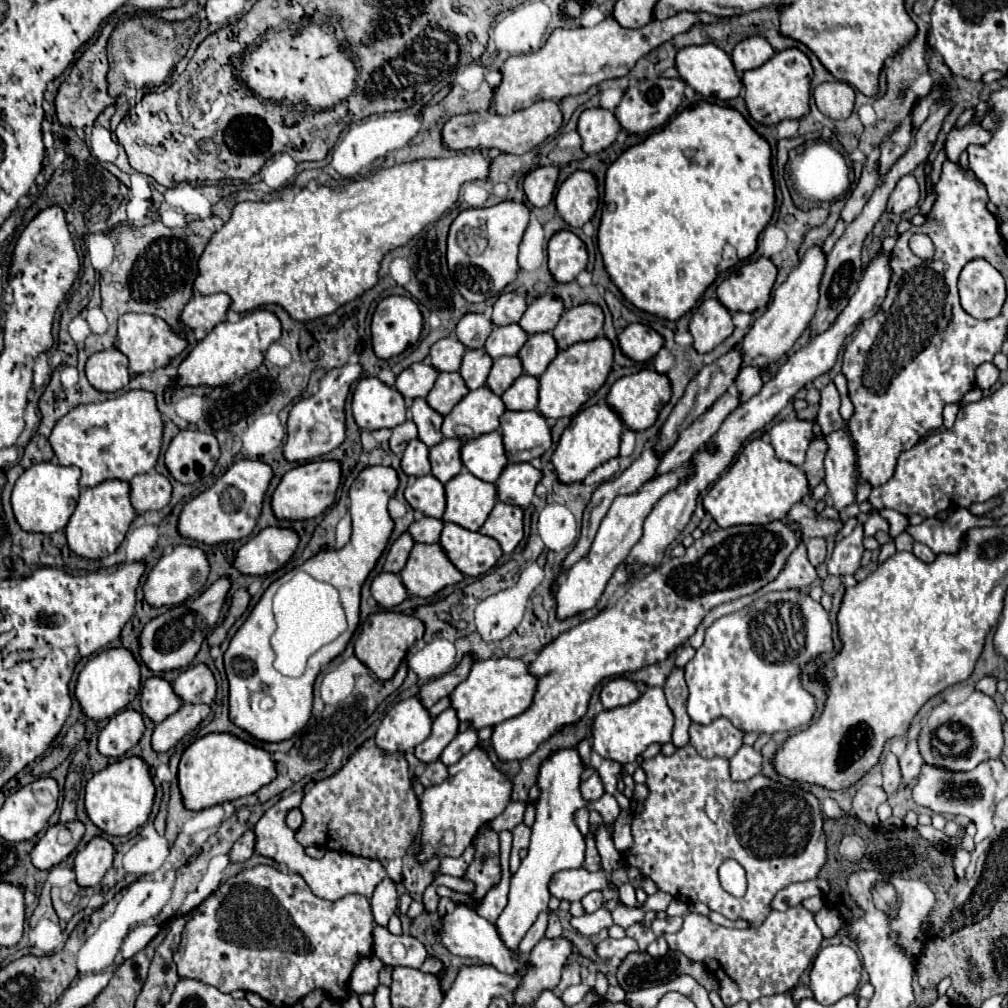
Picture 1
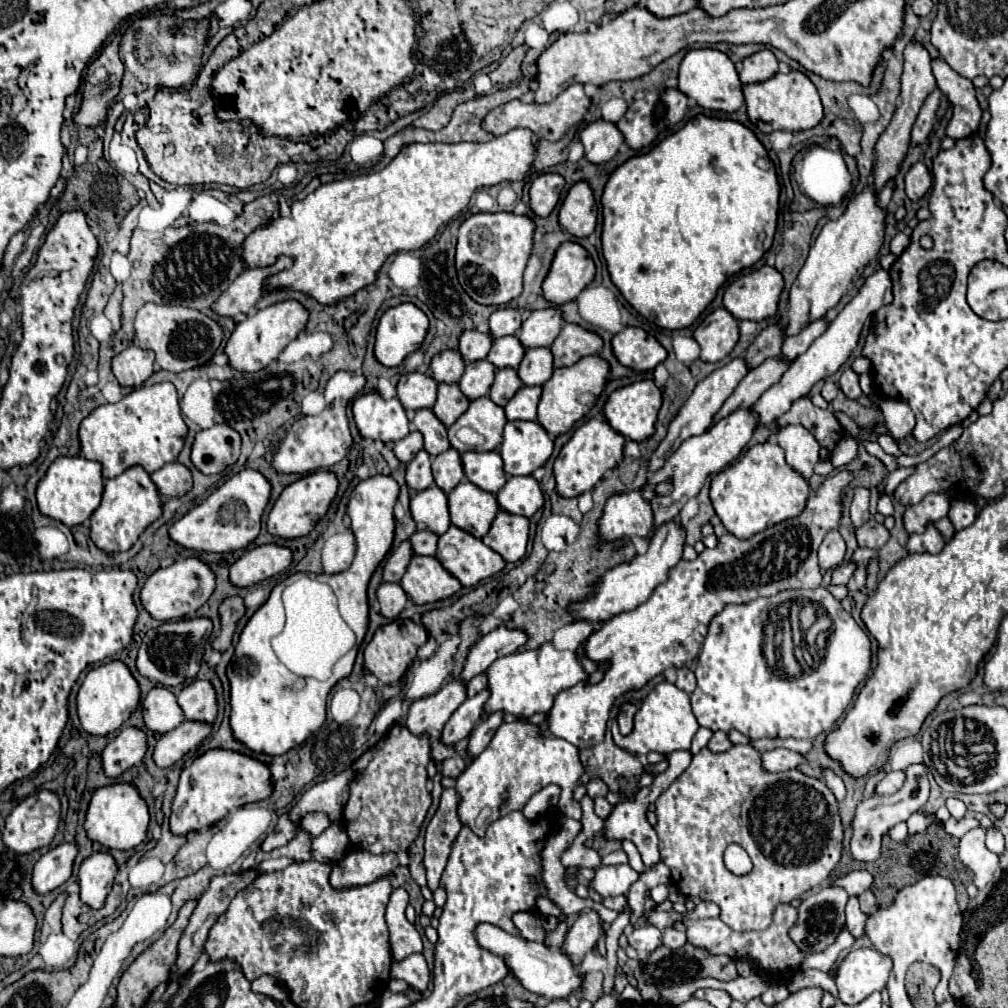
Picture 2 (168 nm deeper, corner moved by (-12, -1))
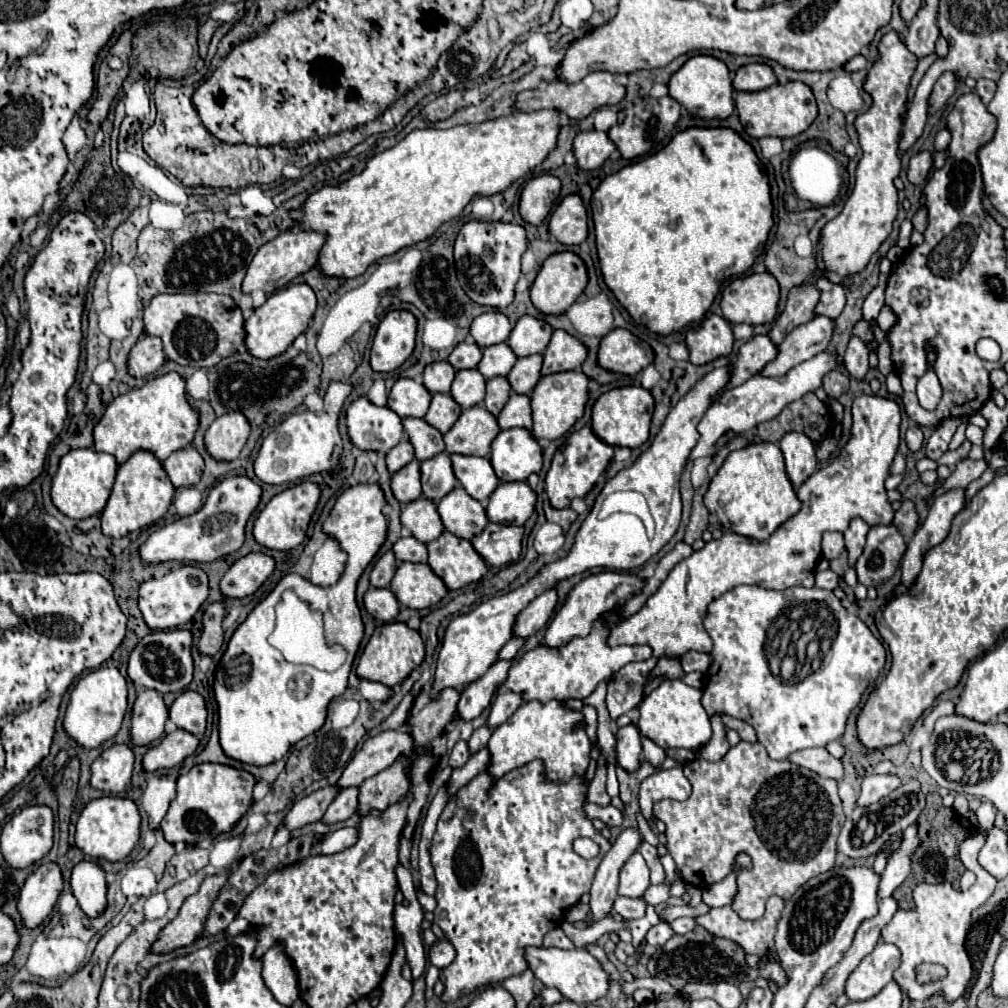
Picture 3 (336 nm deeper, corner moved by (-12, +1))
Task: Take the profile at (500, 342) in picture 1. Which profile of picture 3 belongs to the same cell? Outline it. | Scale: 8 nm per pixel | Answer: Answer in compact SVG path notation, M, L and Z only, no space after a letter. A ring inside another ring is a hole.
M500 344L500 346L488 346L488 350L482 352L482 360L478 362L478 372L490 380L496 376L506 376L512 366L516 364L516 356L512 354L508 344Z

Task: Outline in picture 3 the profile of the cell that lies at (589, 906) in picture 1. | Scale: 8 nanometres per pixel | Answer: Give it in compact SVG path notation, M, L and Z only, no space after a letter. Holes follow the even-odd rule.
M618 896L614 902L614 910L624 918L642 918L646 914L646 902L642 898Z

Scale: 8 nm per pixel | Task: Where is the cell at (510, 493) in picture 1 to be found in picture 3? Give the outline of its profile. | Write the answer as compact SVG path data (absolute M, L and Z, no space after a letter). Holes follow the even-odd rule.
M502 482L490 494L486 516L490 522L522 526L534 512L536 494L526 482Z

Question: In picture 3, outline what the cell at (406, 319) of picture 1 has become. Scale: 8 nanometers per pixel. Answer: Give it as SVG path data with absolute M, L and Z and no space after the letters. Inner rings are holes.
M390 310L380 322L372 348L370 366L374 372L400 368L414 350L416 318L406 310Z

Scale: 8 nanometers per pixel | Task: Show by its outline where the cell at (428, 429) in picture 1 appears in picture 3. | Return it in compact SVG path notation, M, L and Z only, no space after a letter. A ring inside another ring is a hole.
M404 418L402 426L404 426L404 432L408 434L410 444L414 446L416 460L422 462L422 460L434 458L436 454L444 452L442 434L436 428L428 426L424 420L420 420L420 418Z

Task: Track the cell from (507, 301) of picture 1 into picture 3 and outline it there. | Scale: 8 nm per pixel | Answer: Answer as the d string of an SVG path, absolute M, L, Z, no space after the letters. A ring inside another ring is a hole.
M486 312L470 324L470 336L474 338L480 350L506 342L510 336L510 330L512 330L510 320L500 312Z

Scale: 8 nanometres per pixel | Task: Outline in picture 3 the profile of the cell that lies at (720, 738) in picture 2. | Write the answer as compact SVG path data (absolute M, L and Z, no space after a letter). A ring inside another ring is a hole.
M718 716L712 718L712 728L714 728L714 736L712 740L704 746L704 750L698 752L698 758L704 758L704 760L712 760L712 762L718 762L724 758L724 754L730 750L730 744L726 740L726 728L722 724L722 720Z

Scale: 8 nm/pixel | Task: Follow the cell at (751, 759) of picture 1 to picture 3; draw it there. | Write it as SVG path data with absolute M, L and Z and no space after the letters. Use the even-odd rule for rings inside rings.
M812 748L812 750L800 750L800 752L796 752L796 754L792 754L792 758L788 758L788 760L792 760L794 764L798 764L798 766L804 766L804 768L810 768L812 772L816 772L816 774L820 774L820 776L824 776L824 778L834 778L834 780L840 780L842 776L844 776L844 768L842 768L842 760L840 758L834 758L826 748Z

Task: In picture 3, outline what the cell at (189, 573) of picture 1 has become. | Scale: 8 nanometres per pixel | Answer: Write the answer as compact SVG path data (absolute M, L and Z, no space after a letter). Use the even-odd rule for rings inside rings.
M180 566L178 570L172 570L158 580L156 578L146 580L140 586L138 608L140 608L148 628L170 630L170 628L190 622L192 616L202 606L202 602L206 600L206 596L208 596L208 576L196 566Z

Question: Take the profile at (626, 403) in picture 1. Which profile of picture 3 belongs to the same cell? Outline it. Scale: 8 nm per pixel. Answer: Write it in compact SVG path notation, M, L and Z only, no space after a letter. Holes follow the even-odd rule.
M642 386L614 388L602 394L592 408L592 432L608 446L638 448L648 440L648 428L652 418L652 394Z

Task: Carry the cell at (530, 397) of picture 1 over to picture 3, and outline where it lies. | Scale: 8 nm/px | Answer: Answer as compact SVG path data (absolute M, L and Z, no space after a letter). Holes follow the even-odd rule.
M510 394L510 400L506 402L504 410L498 416L500 430L510 428L532 428L532 410L530 410L530 398L520 394Z

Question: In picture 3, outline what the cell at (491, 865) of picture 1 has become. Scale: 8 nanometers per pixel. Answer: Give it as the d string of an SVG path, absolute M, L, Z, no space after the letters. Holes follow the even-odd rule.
M534 760L534 762L528 762L526 766L522 768L516 768L508 774L504 774L500 780L494 782L494 778L488 774L488 772L480 772L478 776L474 776L466 786L462 786L452 798L450 802L446 804L444 812L440 814L438 818L438 828L436 828L436 834L434 834L434 840L432 840L432 848L430 848L430 854L432 854L432 866L436 870L436 880L438 880L438 890L436 890L436 900L438 900L438 906L434 910L434 920L436 924L440 926L440 930L444 932L444 936L456 946L456 962L452 962L452 966L448 966L448 970L440 970L440 978L446 986L444 994L442 994L442 1000L446 1002L452 1002L456 1000L458 996L462 996L464 992L472 992L480 986L492 986L492 984L500 984L504 982L506 978L510 976L520 976L526 968L528 968L528 962L524 958L524 950L528 946L542 946L542 938L546 932L562 926L564 922L564 916L566 912L580 902L580 896L590 892L590 886L592 886L592 880L594 880L594 872L598 868L598 864L602 862L604 854L610 850L610 842L592 826L592 820L586 816L584 812L584 804L586 804L586 790L588 790L588 782L584 776L574 776L572 780L568 782L554 782L550 778L546 778L546 772L544 772L544 762L542 760ZM580 836L588 836L592 838L594 842L598 842L600 846L600 854L592 860L586 860L582 856L578 856L574 850L572 850L572 842Z

